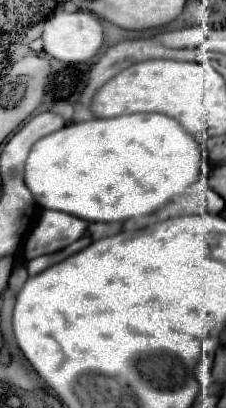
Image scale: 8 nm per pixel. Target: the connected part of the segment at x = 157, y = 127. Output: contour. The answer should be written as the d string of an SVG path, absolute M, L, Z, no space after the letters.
M127 114L127 116L119 116L119 118L109 118L109 120L97 118L97 120L81 122L81 124L67 124L65 128L41 138L35 144L35 148L31 148L29 158L25 160L25 184L27 184L27 188L31 190L31 194L35 196L37 204L41 208L69 212L73 216L81 216L87 222L125 222L125 220L149 216L149 214L161 210L169 200L173 200L175 196L185 192L189 186L193 186L203 176L203 170L201 170L203 158L205 158L203 144L199 144L193 134L185 132L185 128L177 120L173 120L173 118L165 116L165 114Z

